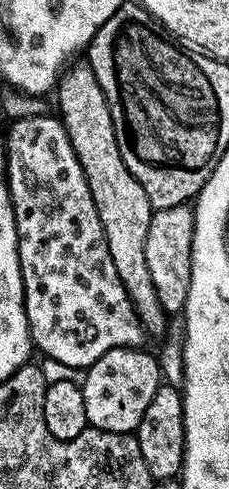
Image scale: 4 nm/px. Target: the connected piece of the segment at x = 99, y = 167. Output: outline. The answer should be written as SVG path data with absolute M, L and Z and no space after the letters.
M85 62L77 63L67 66L58 81L57 114L68 133L76 161L80 161L80 169L84 169L92 201L96 201L100 225L108 241L108 253L112 253L112 265L116 265L116 273L120 273L120 281L136 309L142 330L147 336L162 335L166 331L168 316L160 305L160 297L156 297L152 276L148 273L148 261L144 261L144 241L148 237L152 214L148 193L144 193L144 185L140 185L140 181L128 173L128 165L124 165L124 157L120 157L120 145L116 145L116 129L112 125L108 97L104 97L104 89L100 89L96 73L92 73Z

